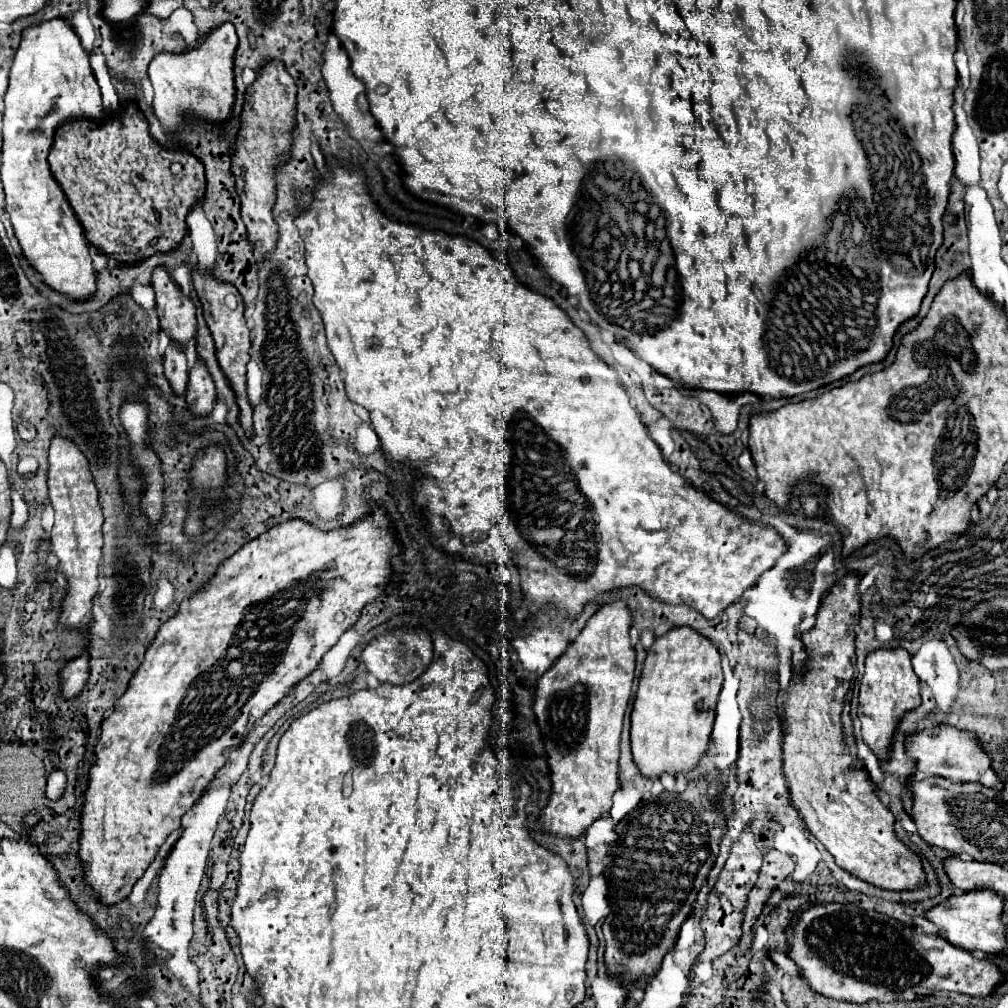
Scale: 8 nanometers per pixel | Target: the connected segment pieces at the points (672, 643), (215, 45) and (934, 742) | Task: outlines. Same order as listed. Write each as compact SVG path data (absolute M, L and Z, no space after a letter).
M678 626L654 640L654 644L648 650L644 670L640 676L640 686L632 710L632 732L630 732L634 762L638 764L644 776L658 778L666 772L678 776L696 768L698 760L708 748L720 688L722 688L722 658L718 648L706 636L702 636L690 626Z
M224 22L212 28L206 36L200 36L200 44L196 48L186 48L184 52L158 52L150 62L148 76L154 86L154 112L162 122L166 132L174 132L180 128L184 116L198 116L202 120L222 122L230 116L234 104L234 72L232 72L232 56L238 46L238 36L230 22Z
M936 724L932 728L922 728L906 736L906 754L916 760L916 768L926 776L942 776L952 782L980 782L988 788L1000 790L1002 782L996 778L996 772L990 766L988 754L982 752L980 742L974 734L962 732L948 724Z

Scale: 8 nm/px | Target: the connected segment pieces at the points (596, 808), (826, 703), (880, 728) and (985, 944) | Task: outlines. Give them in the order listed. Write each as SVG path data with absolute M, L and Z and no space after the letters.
M624 600L604 604L586 622L564 656L538 680L534 714L552 770L552 796L542 810L540 822L556 836L580 836L612 806L612 794L618 788L622 718L636 666L630 626L632 612Z
M846 574L842 576L832 588L830 592L822 598L822 604L816 612L816 624L812 630L804 632L802 634L802 644L804 644L804 650L808 654L806 658L806 670L802 674L796 674L796 668L794 668L794 676L788 684L786 690L782 690L782 706L780 706L780 712L782 712L782 724L784 724L784 732L782 732L782 762L784 762L784 776L786 776L786 782L788 782L788 790L790 790L790 800L792 800L792 806L800 812L806 828L826 846L826 850L836 858L836 864L844 870L848 870L850 874L874 884L874 886L880 886L880 888L886 888L886 890L912 890L920 884L924 884L924 870L922 870L922 864L920 864L920 858L908 850L896 836L894 836L894 814L888 810L888 806L884 806L878 796L874 794L870 782L868 782L868 776L866 776L866 770L862 766L862 760L856 758L856 754L852 756L850 752L850 746L852 746L852 734L844 734L844 726L842 726L842 720L840 720L840 714L842 714L842 708L844 708L844 702L846 702L846 696L848 696L848 690L850 690L850 682L854 678L854 662L856 662L856 654L854 654L854 628L860 620L860 592L858 592L858 586L860 586L860 576L858 574Z
M904 648L874 650L866 656L866 672L860 682L858 718L862 722L862 738L878 758L886 758L894 728L902 714L920 706L920 688L916 672L910 664L910 654Z
M972 890L966 894L952 894L938 906L930 908L926 912L926 918L932 920L944 938L956 948L974 952L986 952L986 954L998 954L1006 950L1006 924L1000 920L1002 916L1002 896L992 890Z

